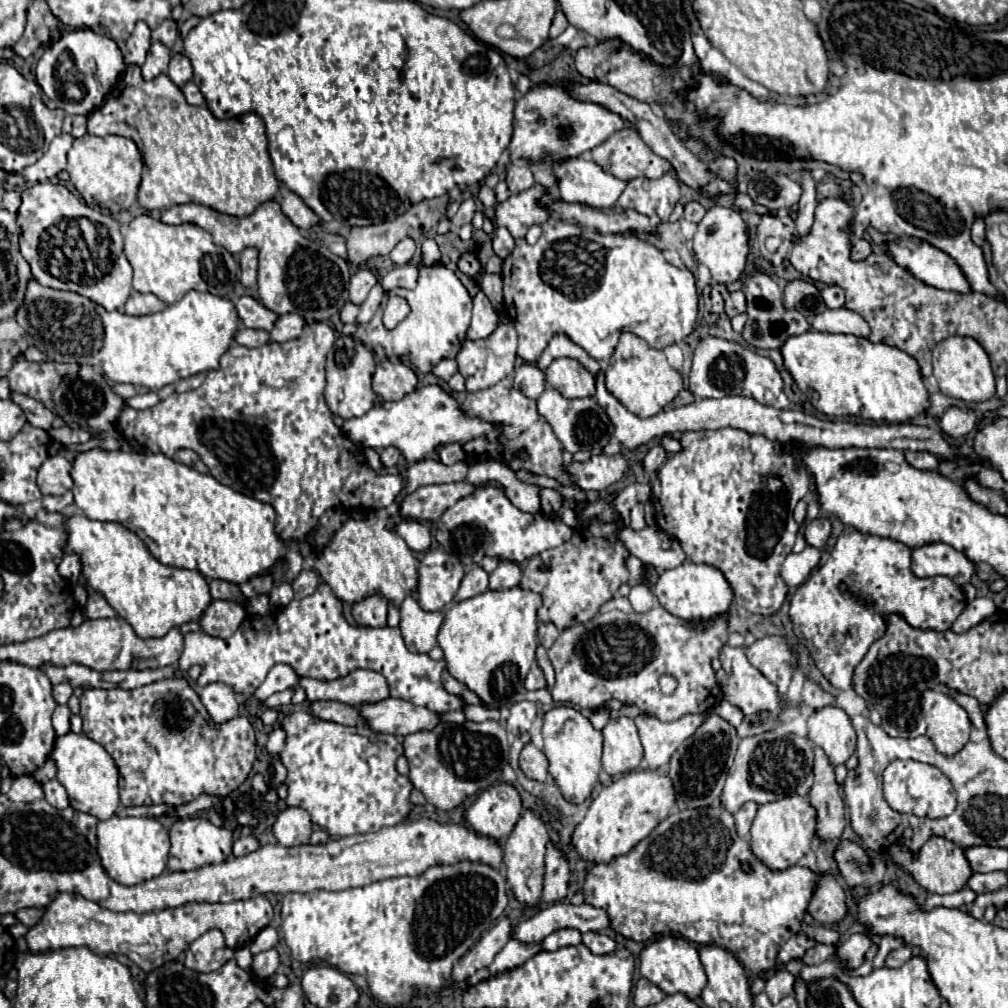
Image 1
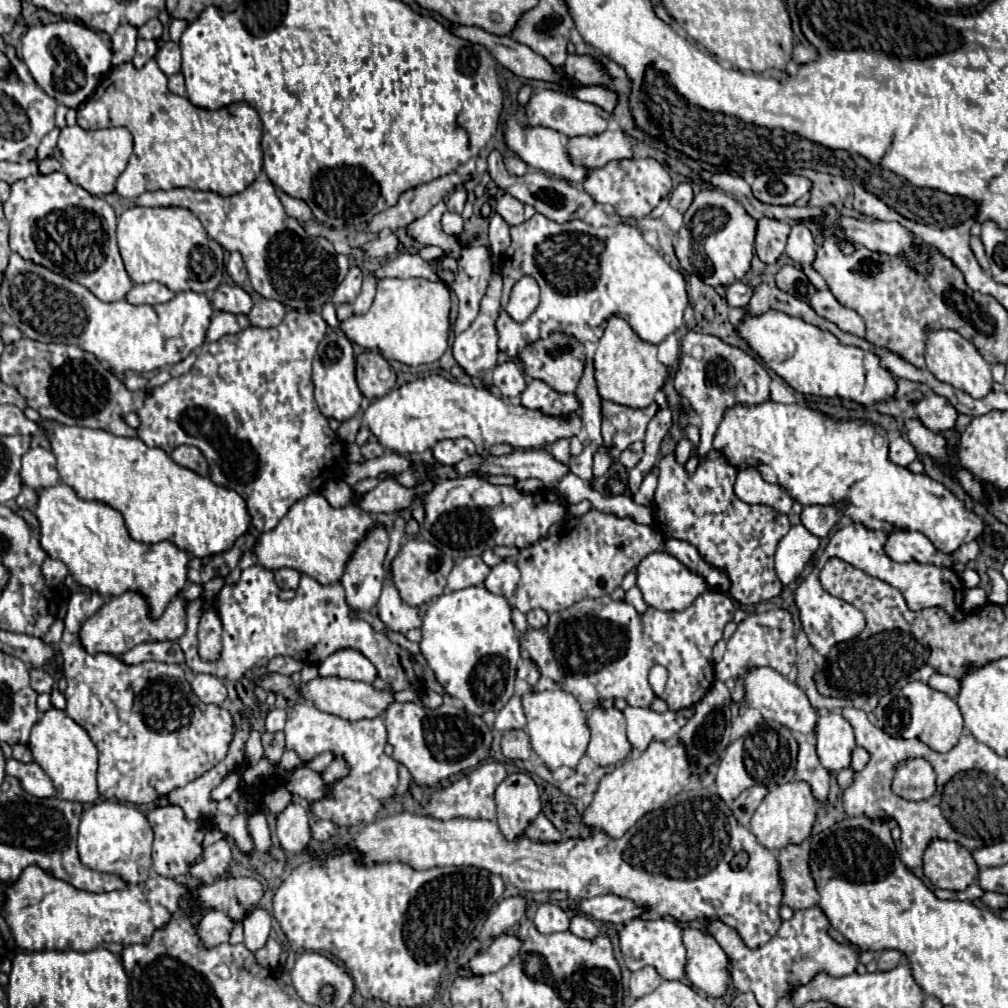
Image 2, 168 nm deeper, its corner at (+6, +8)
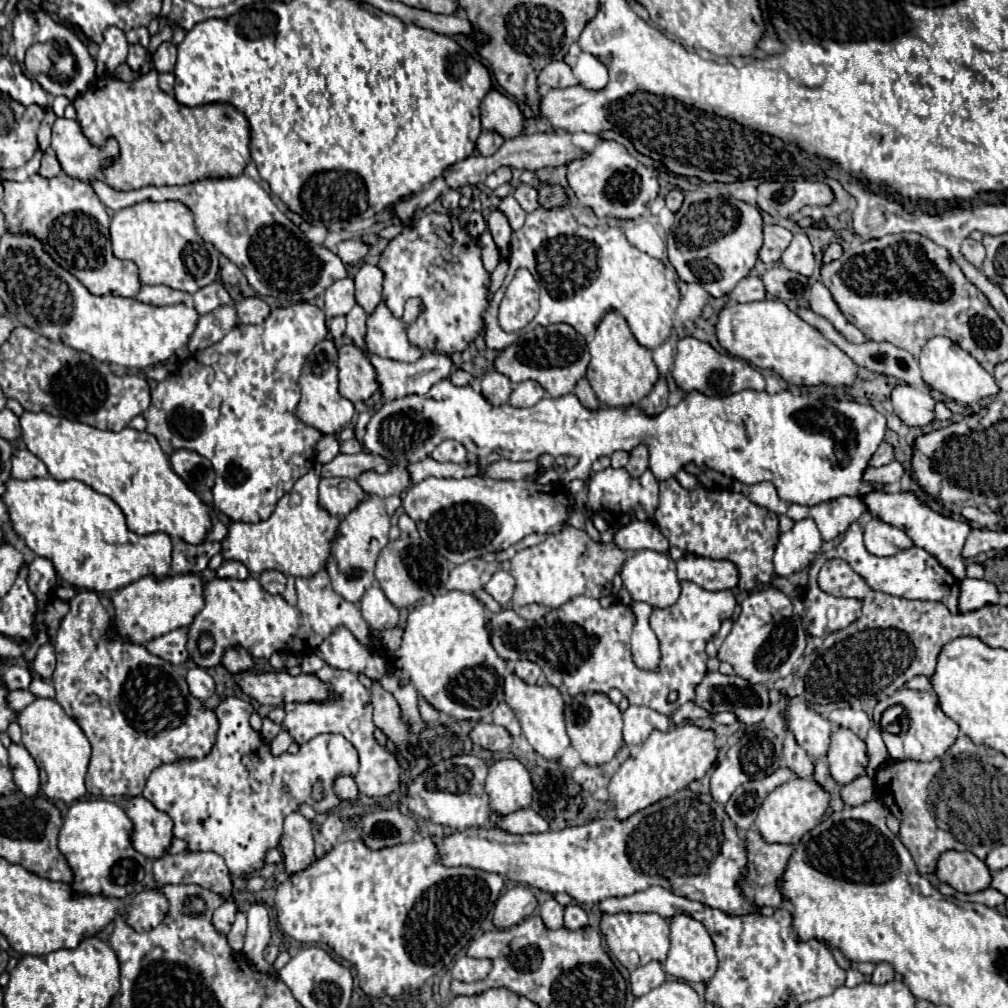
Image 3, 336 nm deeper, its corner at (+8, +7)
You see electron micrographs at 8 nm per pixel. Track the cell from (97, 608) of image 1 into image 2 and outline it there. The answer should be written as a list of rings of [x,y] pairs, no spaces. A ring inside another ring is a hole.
[[[81,591],[69,597],[67,615],[63,619],[65,631],[59,641],[59,653],[67,679],[65,713],[89,733],[95,747],[99,749],[97,787],[101,797],[135,805],[153,803],[155,799],[165,797],[171,789],[183,787],[189,781],[201,777],[205,771],[225,759],[229,741],[233,739],[233,717],[219,705],[203,703],[183,679],[183,669],[175,663],[167,665],[159,661],[143,661],[137,665],[127,665],[111,653],[87,653],[79,641],[79,629],[93,613],[101,609],[103,603],[103,597],[95,591]]]

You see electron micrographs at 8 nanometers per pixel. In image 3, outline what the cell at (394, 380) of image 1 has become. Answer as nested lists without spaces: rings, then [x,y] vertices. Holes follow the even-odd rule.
[[[353,344],[339,348],[339,392],[351,402],[369,400],[379,390],[375,368]]]

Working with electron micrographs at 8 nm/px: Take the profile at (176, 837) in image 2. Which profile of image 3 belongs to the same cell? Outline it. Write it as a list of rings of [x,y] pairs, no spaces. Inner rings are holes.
[[[143,796],[129,798],[127,806],[129,806],[127,814],[135,826],[133,848],[143,856],[147,856],[149,860],[165,856],[167,848],[175,840],[173,820],[169,818],[169,814],[157,810]]]

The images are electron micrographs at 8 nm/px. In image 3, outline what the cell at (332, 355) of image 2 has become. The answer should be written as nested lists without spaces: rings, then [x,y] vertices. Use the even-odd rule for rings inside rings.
[[[325,338],[315,346],[315,350],[307,356],[303,366],[299,386],[301,386],[301,402],[297,406],[297,418],[309,426],[321,430],[321,434],[337,434],[341,426],[345,426],[353,414],[353,404],[339,394],[339,368],[337,368],[337,346],[331,338]]]

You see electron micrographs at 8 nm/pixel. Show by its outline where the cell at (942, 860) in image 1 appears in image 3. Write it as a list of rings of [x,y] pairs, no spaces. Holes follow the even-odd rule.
[[[947,850],[937,860],[937,878],[957,892],[973,894],[979,890],[985,890],[991,882],[991,874],[983,860],[979,860],[971,852],[957,852]]]

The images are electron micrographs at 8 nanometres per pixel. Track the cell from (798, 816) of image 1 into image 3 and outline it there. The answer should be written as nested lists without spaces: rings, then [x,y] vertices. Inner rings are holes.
[[[791,778],[783,786],[777,786],[759,808],[755,830],[763,836],[765,842],[785,842],[797,844],[809,830],[813,830],[829,806],[829,794],[809,778]]]

